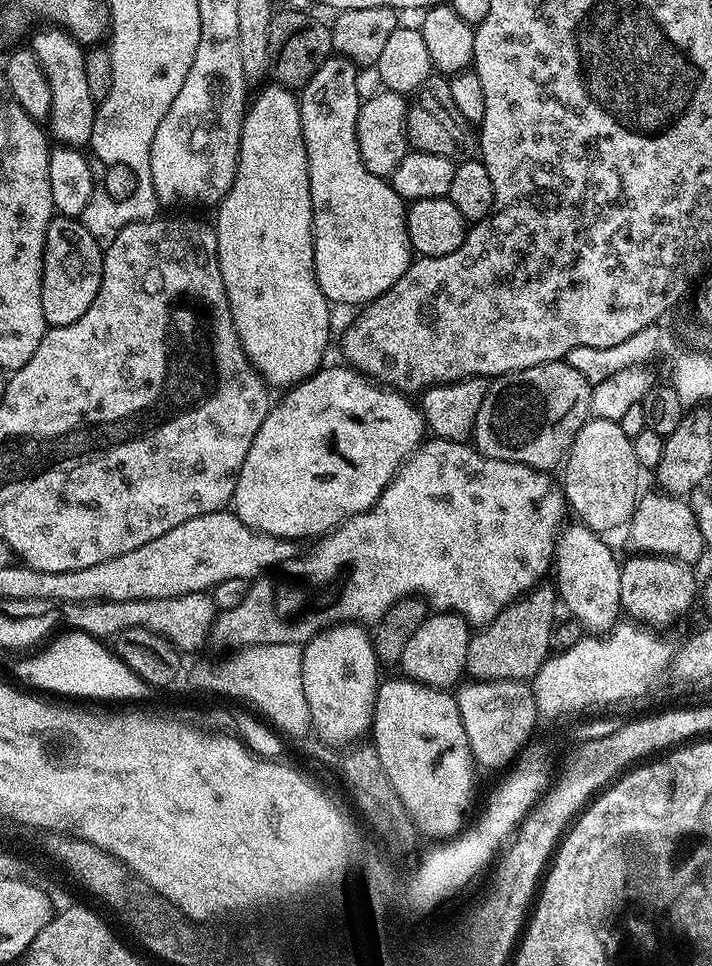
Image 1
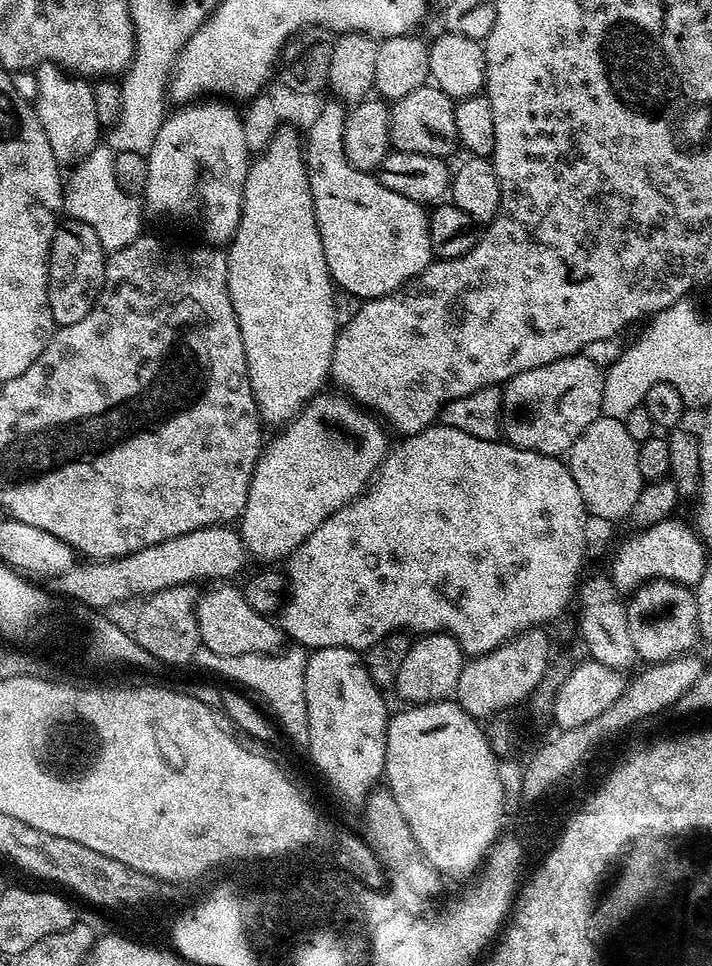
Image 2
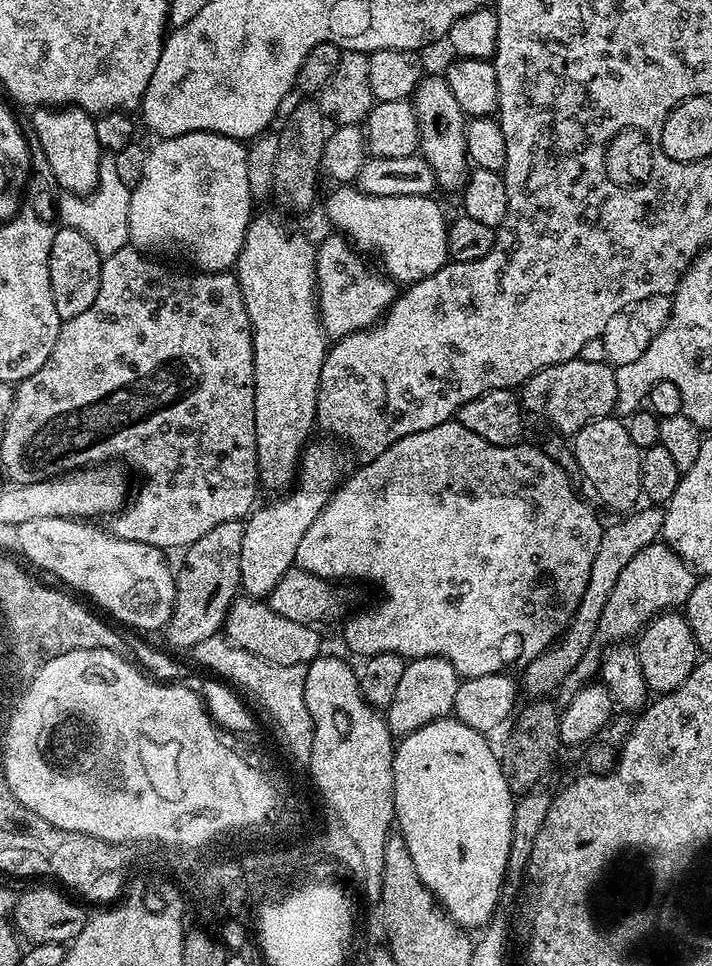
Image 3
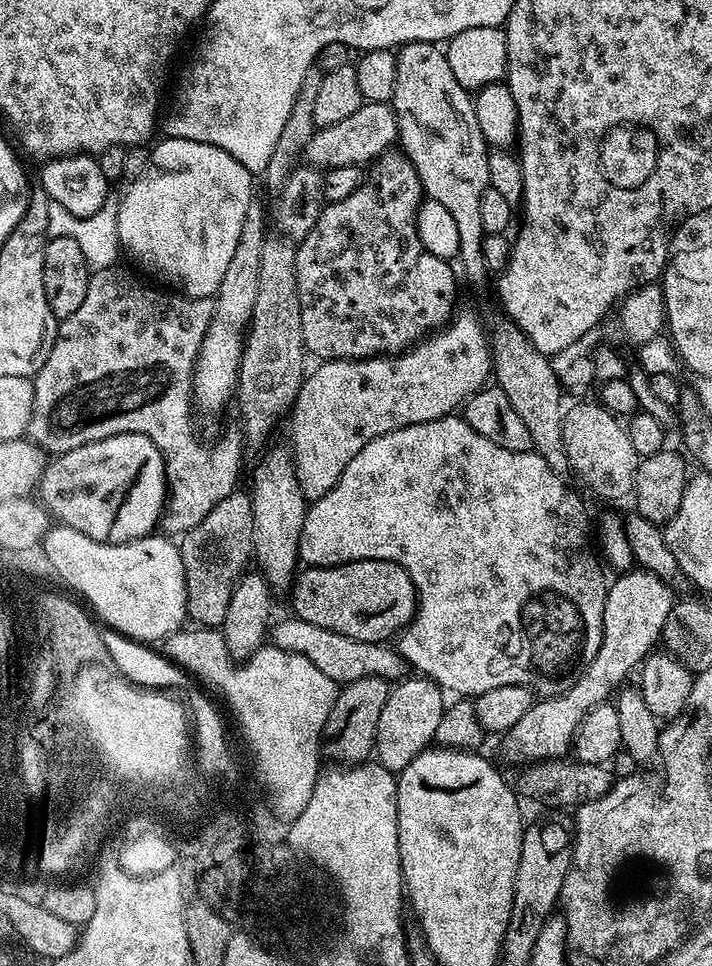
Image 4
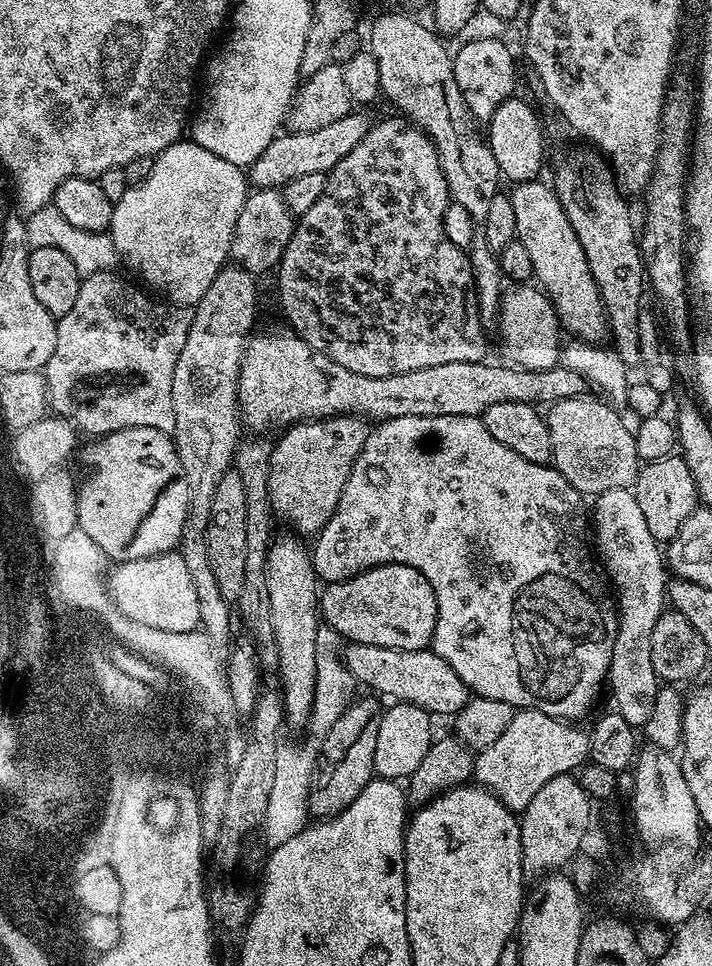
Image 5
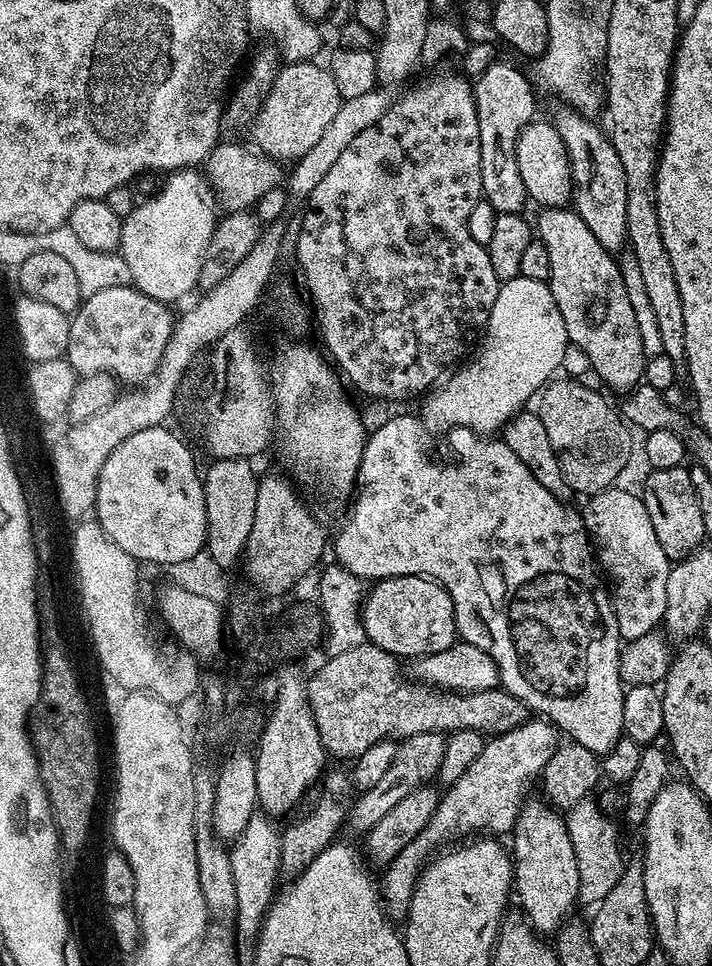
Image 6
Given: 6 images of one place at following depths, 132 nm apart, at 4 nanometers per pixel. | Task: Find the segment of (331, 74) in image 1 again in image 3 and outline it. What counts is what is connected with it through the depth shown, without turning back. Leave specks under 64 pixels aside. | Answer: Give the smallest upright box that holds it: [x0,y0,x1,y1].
[324,186,449,286]

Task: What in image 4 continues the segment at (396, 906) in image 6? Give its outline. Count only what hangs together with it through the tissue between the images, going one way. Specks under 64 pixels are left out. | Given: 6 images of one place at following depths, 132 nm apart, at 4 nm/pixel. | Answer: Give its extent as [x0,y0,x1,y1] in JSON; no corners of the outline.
[503,566,674,766]

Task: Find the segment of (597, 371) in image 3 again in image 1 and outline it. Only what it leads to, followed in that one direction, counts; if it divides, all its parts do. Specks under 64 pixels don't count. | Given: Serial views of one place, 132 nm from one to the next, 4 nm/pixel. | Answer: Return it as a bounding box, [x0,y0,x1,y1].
[471,360,592,472]

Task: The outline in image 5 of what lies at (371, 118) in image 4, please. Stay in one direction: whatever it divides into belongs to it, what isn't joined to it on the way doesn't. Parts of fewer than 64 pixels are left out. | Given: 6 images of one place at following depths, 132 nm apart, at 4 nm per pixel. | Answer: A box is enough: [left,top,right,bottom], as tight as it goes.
[246,110,370,189]

